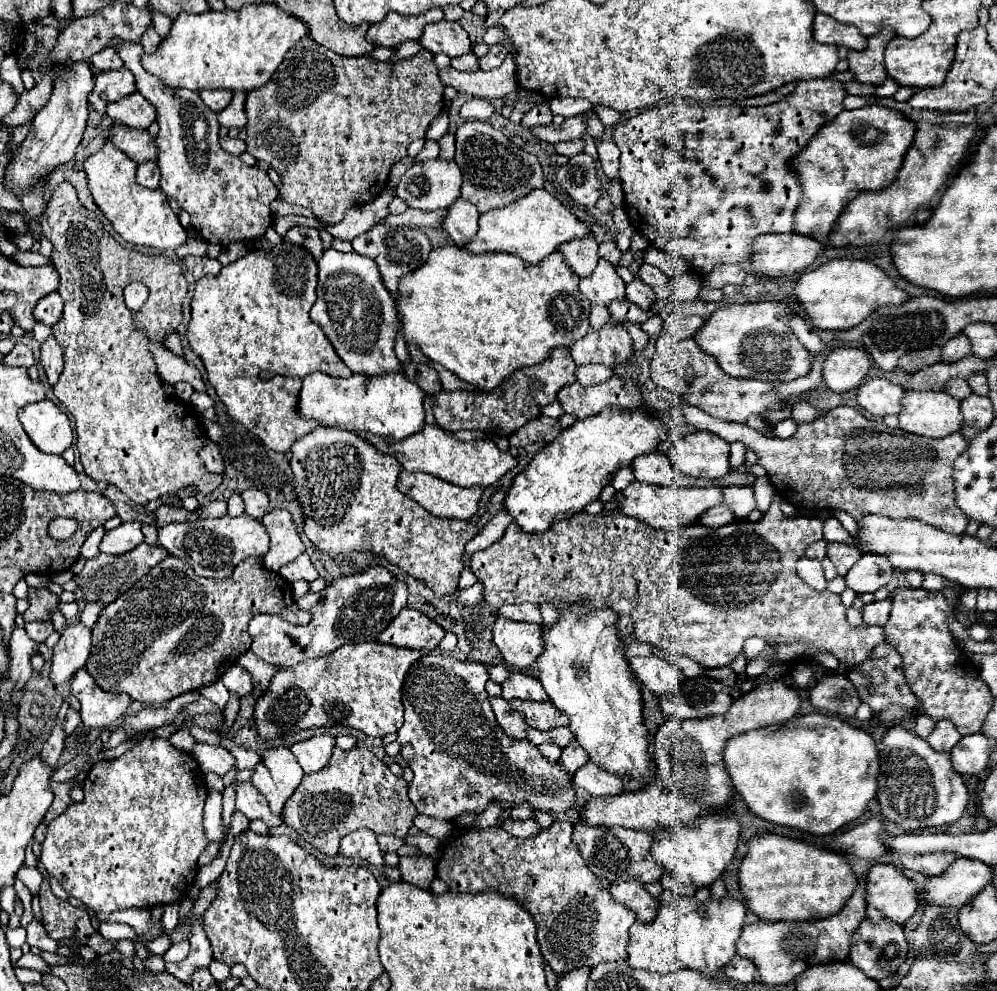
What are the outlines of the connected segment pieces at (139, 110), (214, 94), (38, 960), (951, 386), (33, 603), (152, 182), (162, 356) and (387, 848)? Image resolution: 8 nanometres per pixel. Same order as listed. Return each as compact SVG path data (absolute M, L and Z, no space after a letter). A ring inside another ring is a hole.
M140 92L108 104L106 112L112 120L124 122L126 126L140 130L146 130L156 120L156 108Z
M200 90L198 94L200 94L202 102L214 112L224 110L232 100L232 92L230 90Z
M32 952L24 954L20 960L13 963L13 967L26 967L35 969L41 973L46 973L49 970L48 964L39 955L35 955Z
M952 378L952 380L948 380L948 382L944 384L944 392L950 394L950 396L954 396L954 398L958 398L958 400L966 398L968 394L972 394L968 382L966 382L966 380L960 380L960 378Z
M30 588L28 598L30 598L30 608L24 614L24 622L50 620L50 612L56 610L56 604L60 602L60 598L46 588Z
M144 162L138 164L138 172L136 172L136 182L144 188L158 188L160 182L160 170L156 162Z
M152 342L150 350L154 354L154 360L156 360L156 366L158 366L158 374L162 376L164 382L176 384L176 382L184 380L184 382L192 384L196 392L206 392L206 386L204 386L204 380L202 380L202 374L198 372L198 368L194 368L188 362L184 362L176 354L172 354L160 342Z
M378 836L378 844L384 852L396 852L406 840L396 838L396 836Z

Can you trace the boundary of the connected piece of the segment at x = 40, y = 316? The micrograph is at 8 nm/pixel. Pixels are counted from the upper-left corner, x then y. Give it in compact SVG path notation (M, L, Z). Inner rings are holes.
M52 292L36 304L32 316L36 322L42 322L46 326L54 326L62 316L62 306L64 306L64 300L60 298L60 294Z

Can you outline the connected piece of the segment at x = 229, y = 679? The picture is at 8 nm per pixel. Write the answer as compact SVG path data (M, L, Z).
M232 666L230 670L226 670L226 674L222 676L222 682L228 688L228 692L236 694L238 698L246 698L252 694L250 674L240 666Z

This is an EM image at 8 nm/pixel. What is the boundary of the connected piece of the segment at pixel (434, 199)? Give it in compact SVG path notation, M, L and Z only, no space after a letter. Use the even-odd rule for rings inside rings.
M428 160L428 162L416 162L406 170L406 174L400 178L400 184L396 188L396 194L410 206L420 210L444 210L448 208L458 196L462 186L462 174L456 162L448 160Z

